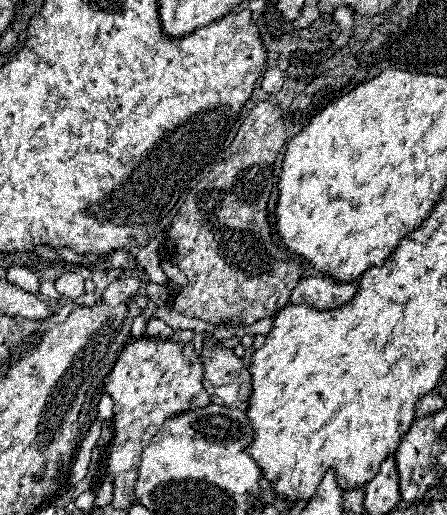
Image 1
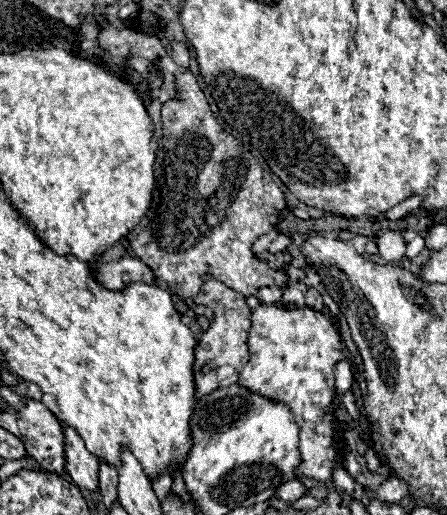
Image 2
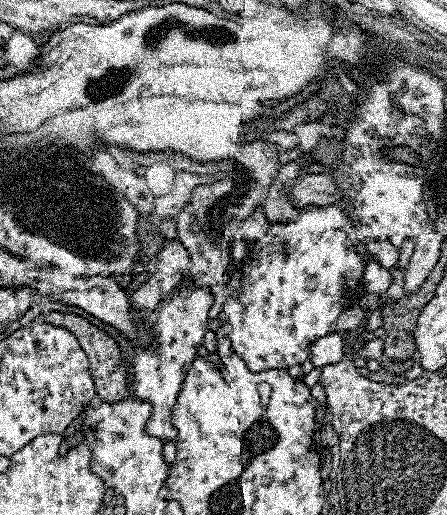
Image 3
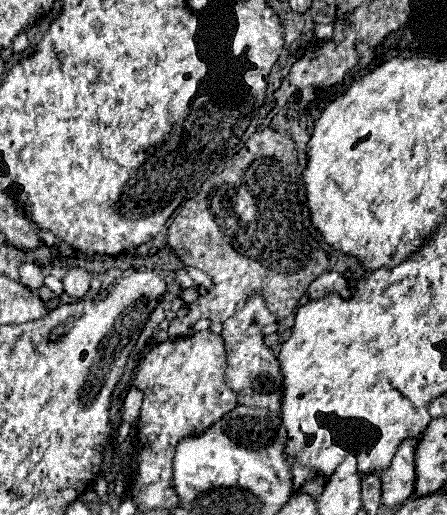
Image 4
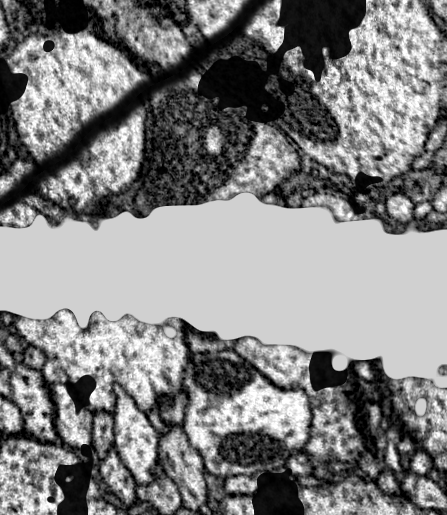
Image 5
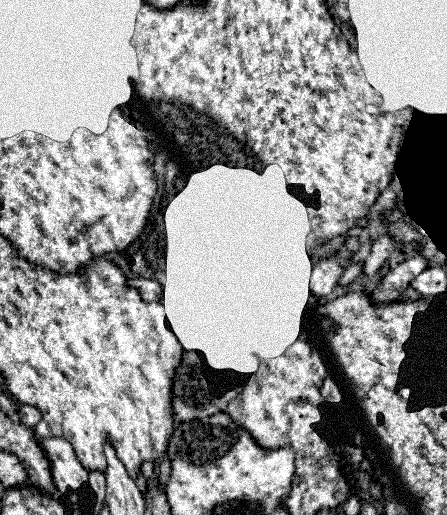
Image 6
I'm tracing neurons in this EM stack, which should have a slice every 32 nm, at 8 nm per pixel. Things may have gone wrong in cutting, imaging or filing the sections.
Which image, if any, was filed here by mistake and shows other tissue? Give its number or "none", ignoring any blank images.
3

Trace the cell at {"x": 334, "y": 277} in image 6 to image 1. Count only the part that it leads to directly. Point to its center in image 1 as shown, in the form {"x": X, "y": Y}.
{"x": 71, "y": 285}

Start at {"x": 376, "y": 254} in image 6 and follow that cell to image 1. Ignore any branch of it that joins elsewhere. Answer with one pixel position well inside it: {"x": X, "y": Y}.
{"x": 20, "y": 277}

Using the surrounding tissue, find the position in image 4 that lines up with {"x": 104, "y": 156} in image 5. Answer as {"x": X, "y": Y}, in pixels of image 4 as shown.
{"x": 355, "y": 213}

